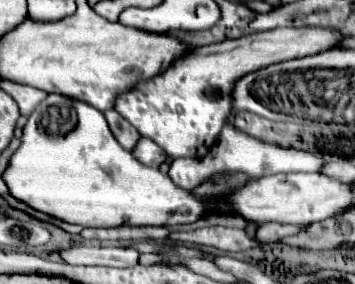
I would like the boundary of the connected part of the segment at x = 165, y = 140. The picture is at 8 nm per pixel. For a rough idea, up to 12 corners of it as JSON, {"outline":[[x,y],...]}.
{"outline":[[274,28],[196,46],[114,110],[172,160],[208,154],[242,76],[332,46]]}

